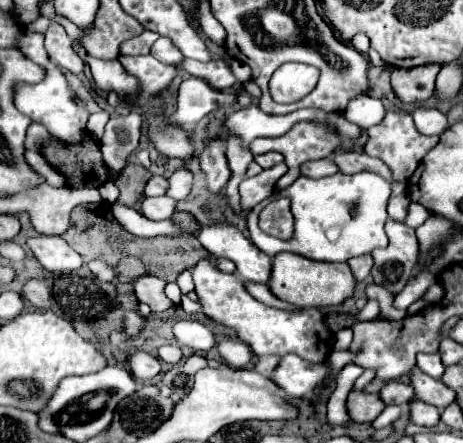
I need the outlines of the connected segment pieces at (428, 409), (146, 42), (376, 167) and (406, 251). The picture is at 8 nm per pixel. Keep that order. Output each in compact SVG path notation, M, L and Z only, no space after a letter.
M410 399L408 401L408 411L410 411L410 419L414 425L424 425L424 427L434 427L440 421L440 409L432 407L424 401L418 399Z
M144 29L138 37L128 39L120 45L120 55L150 55L150 49L156 39L158 35L155 32Z
M338 151L332 155L332 161L338 165L338 169L342 173L356 173L356 171L372 171L382 175L384 179L392 179L392 173L388 171L388 167L384 163L380 163L380 159L370 157L366 153L358 153L358 151Z
M388 219L386 223L386 235L390 239L390 245L386 249L372 251L372 277L376 285L382 285L392 295L398 295L412 277L414 265L418 263L420 243L412 227L406 227L404 223L396 223L392 219Z

